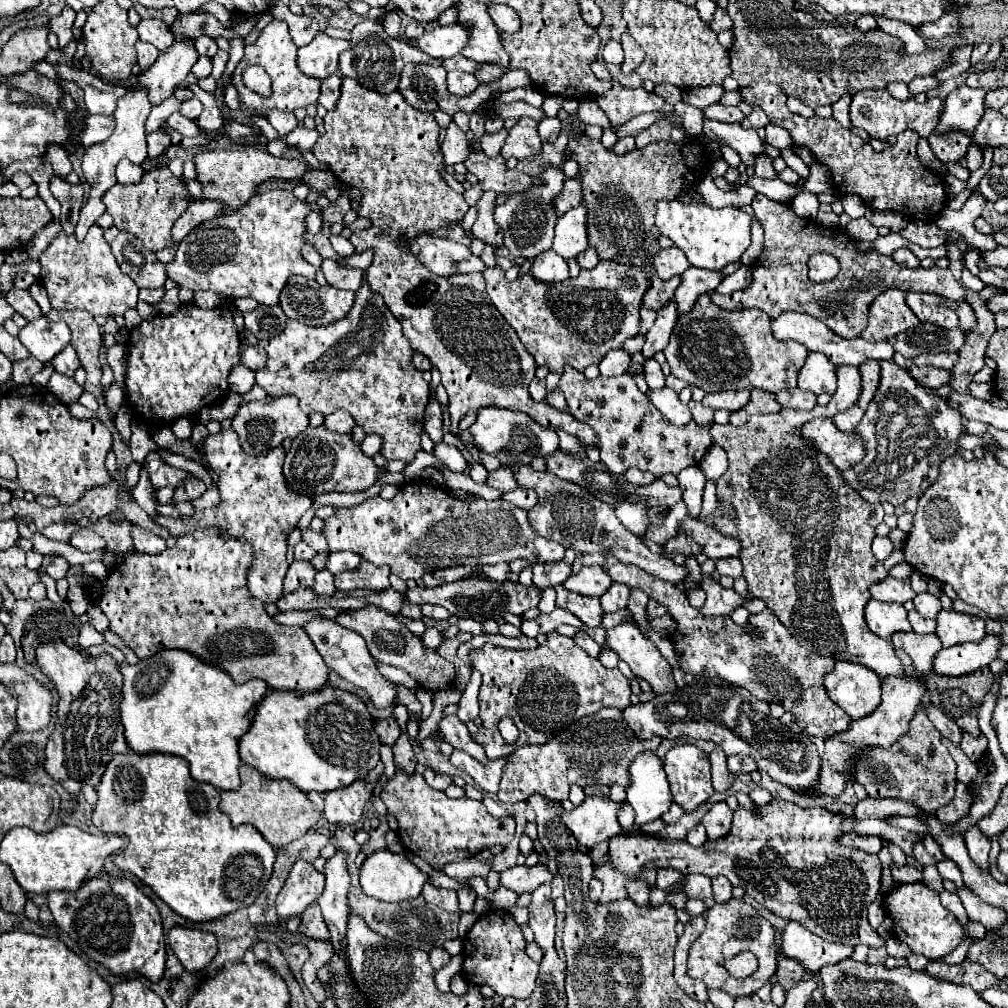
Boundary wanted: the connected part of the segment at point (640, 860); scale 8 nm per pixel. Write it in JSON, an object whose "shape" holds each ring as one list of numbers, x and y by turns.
{"shape":[[773,800,769,806,761,808,761,814,755,816,743,808,733,814,731,832,721,840,707,840,703,846,695,848,689,842,671,842,659,840,651,836,643,836,635,832,631,836,613,836,609,840,609,860,613,866,629,876,639,876,649,868,677,868,685,874,705,874,709,878,725,876,733,886,745,888,749,896,753,896,759,904,763,904,775,916,785,920,795,920,803,924,813,934,823,940,857,946,865,944,869,948,885,946,885,938,881,938,867,922,867,906,877,900,879,882,881,882,881,862,875,854,867,854,863,850,845,848,839,844,841,822,847,816,833,814,827,808,799,808,793,802]]}

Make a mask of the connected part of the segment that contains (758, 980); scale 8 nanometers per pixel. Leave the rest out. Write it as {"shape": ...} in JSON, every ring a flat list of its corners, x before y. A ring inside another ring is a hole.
{"shape":[[731,898,729,902,723,904,717,902,711,904,705,914,707,914,705,932,699,936,699,940,693,944,689,952,687,974,695,980,701,980,707,988,719,988,735,998,757,992,777,972,775,928,763,916,759,916,759,912,751,904,737,898],[739,952,753,952,755,958,759,960,757,970,745,980,733,980,733,976,725,968,725,960,737,956]]}

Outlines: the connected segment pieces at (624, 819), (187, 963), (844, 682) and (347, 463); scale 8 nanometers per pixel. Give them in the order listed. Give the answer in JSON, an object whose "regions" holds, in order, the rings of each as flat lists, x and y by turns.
{"regions":[[[623,806,623,810,619,810,619,824,625,828,625,830,631,830,635,826,635,812,627,806]],[[181,926,169,930,169,946,187,972,203,970,217,954,215,934]],[[837,662,833,672,825,676,825,688,829,698,841,706,851,720,865,718,881,702,879,676,853,662]],[[309,426,303,434,299,434,291,444,291,450,285,454,283,464,287,486,291,486,291,490,295,490,297,494,307,494,311,498,317,498,325,492,363,492,375,484,377,470,379,468,375,466,373,458,367,458,361,452,359,444,351,440,351,434,337,434,327,430,325,426]]]}

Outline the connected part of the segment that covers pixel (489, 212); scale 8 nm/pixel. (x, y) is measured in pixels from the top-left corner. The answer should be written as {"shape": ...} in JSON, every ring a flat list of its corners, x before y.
{"shape":[[485,192,477,206,477,220,473,224,471,234,481,240,483,244,489,244,493,250,505,248,503,244,503,230,499,230,499,224,495,222,493,210,495,210,495,192]]}

